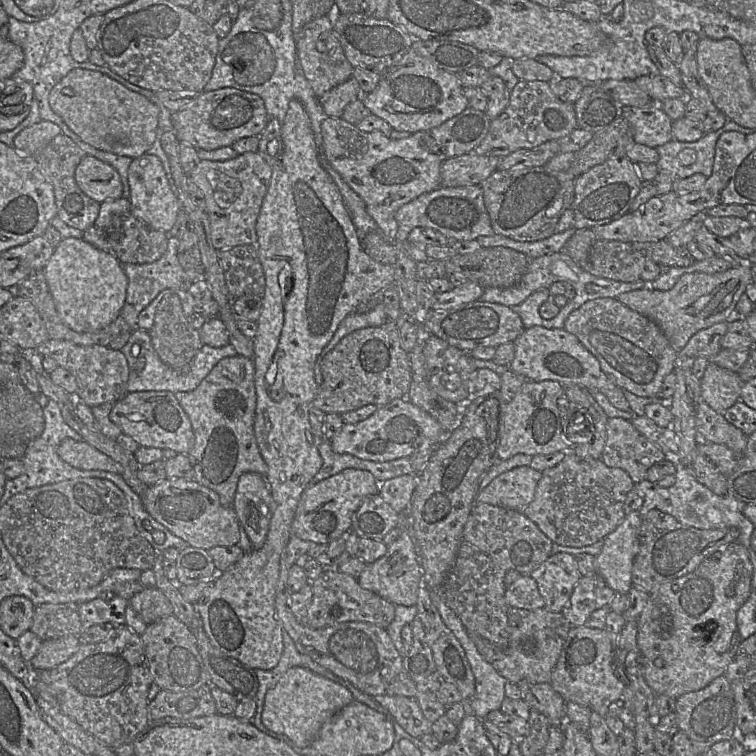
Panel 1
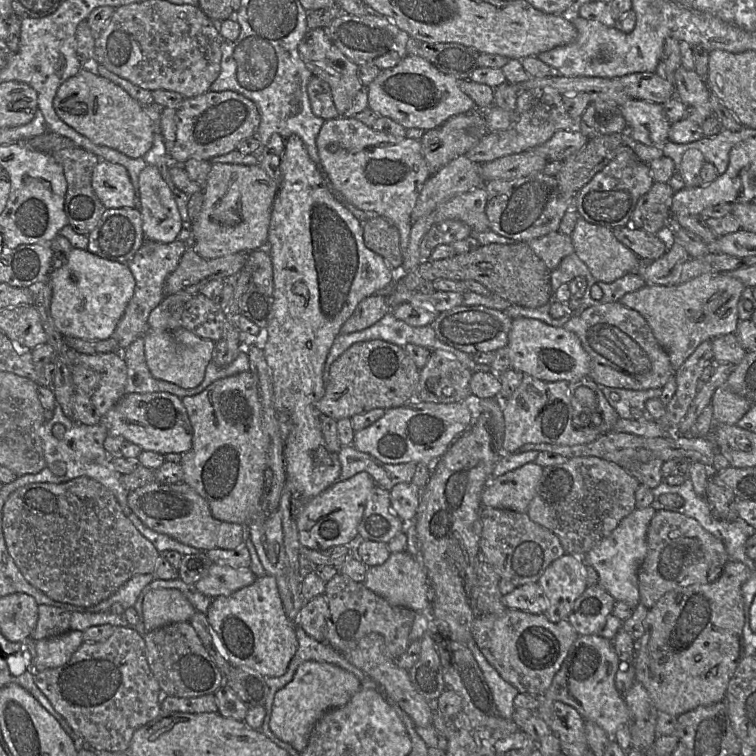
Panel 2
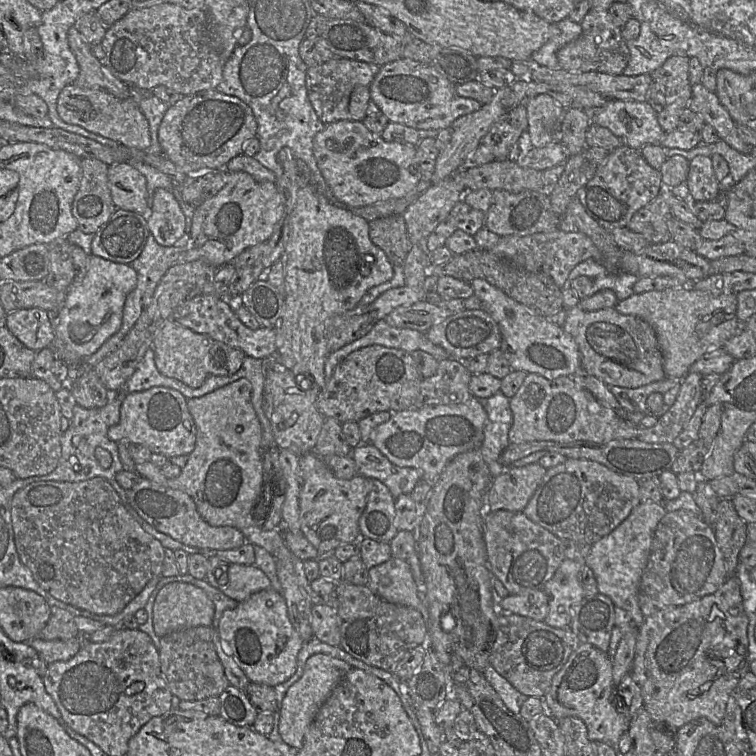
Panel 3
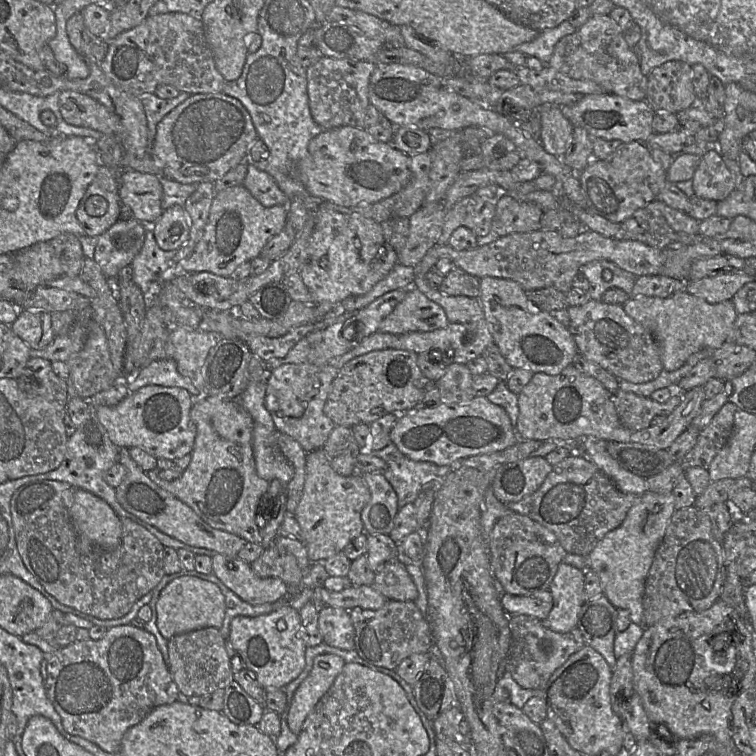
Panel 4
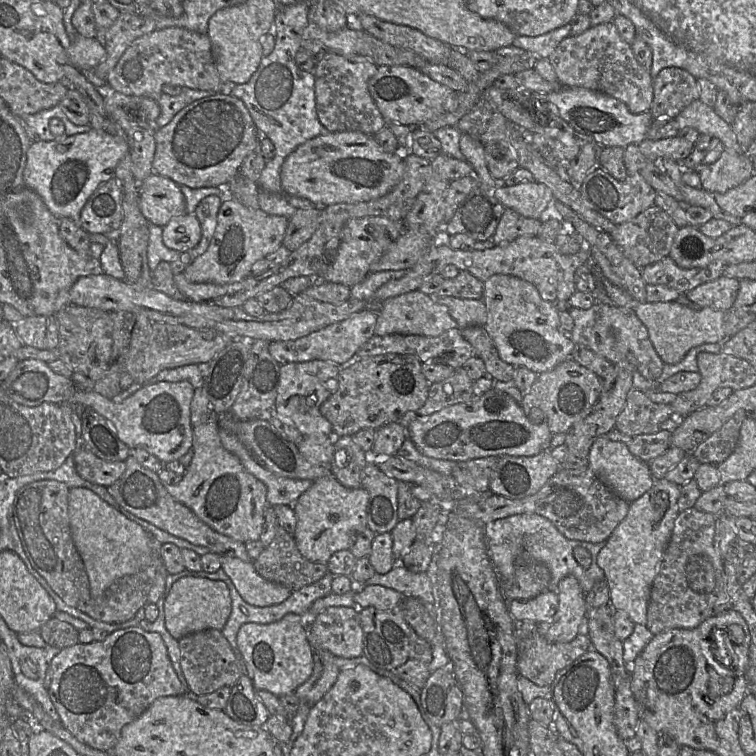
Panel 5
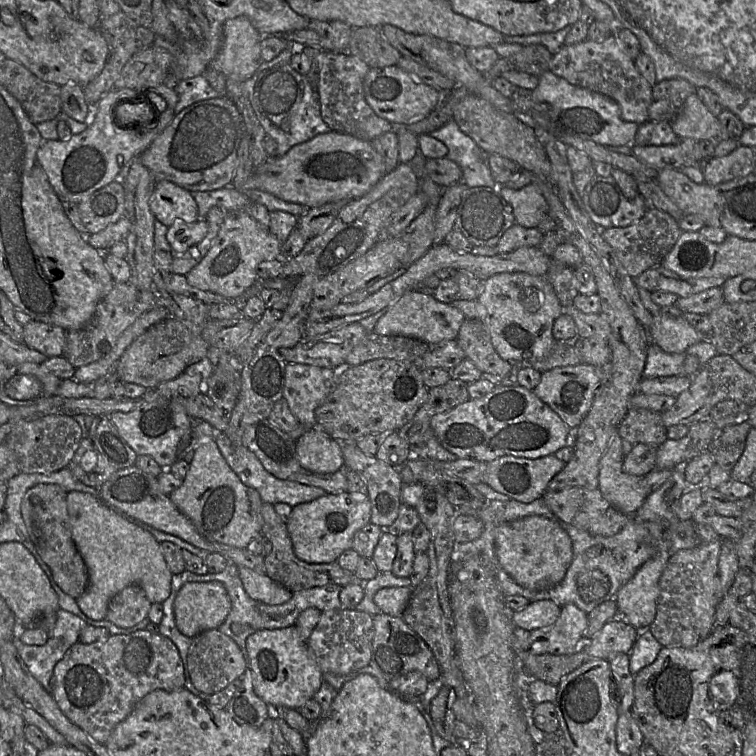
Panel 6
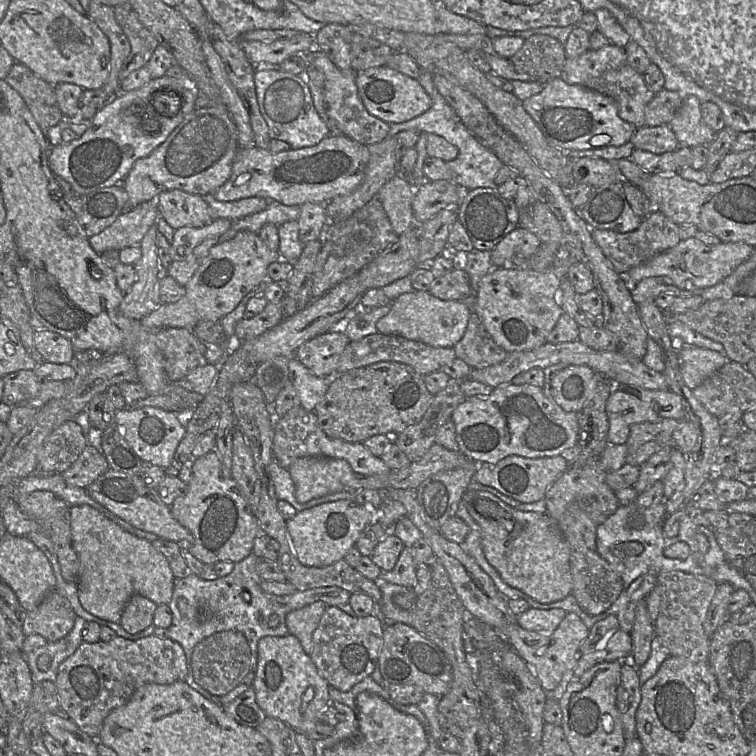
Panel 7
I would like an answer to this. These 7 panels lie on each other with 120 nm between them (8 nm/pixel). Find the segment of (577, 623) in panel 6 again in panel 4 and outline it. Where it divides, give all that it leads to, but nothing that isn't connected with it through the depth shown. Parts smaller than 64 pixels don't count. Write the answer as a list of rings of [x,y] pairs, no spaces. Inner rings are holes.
[[[561,563],[549,587],[553,608],[542,625],[559,634],[576,628],[584,602],[584,571]]]

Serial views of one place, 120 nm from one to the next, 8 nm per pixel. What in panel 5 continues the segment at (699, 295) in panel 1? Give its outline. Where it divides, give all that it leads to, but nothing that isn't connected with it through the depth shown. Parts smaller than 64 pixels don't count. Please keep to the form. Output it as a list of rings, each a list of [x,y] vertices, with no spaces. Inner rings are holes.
[[[677,301],[638,302],[634,312],[645,325],[649,339],[665,364],[680,362],[693,347],[705,343],[722,343],[725,340],[725,311],[709,307],[691,308]]]

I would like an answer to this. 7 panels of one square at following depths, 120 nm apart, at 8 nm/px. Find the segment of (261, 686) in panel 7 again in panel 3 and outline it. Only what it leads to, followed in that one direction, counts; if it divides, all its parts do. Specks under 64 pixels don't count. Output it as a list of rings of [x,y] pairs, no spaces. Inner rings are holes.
[[[274,588],[265,589],[239,602],[234,609],[225,610],[219,621],[218,632],[221,638],[228,642],[230,655],[243,670],[251,682],[276,686],[287,681],[297,669],[297,656],[304,640],[293,627],[287,605],[282,594]]]

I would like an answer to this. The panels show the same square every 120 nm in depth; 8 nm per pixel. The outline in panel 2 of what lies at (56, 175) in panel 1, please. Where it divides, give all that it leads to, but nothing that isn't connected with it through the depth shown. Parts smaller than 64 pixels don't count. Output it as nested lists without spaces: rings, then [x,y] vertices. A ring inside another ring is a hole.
[[[79,146],[57,150],[52,152],[51,155],[63,167],[67,181],[64,211],[68,223],[75,232],[88,235],[96,227],[106,211],[106,207],[95,194],[91,183],[93,170],[100,159],[95,154]]]

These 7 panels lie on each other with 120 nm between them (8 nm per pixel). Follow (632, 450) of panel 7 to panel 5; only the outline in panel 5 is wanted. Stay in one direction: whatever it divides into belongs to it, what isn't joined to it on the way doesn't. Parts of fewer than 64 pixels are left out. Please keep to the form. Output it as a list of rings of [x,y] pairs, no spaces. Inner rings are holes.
[[[633,388],[627,395],[615,427],[631,437],[654,434],[661,430],[660,425],[672,414],[671,405],[655,403],[648,398],[646,392]]]

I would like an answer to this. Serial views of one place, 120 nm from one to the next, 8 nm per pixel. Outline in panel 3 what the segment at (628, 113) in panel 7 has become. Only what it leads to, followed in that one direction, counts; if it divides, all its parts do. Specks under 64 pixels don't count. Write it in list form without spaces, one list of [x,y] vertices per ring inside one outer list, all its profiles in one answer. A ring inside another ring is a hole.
[[[591,8],[583,18],[581,26],[581,35],[557,52],[559,67],[570,72],[594,71],[610,75],[623,74],[630,59],[630,50],[622,37],[622,28],[614,23],[609,11]]]

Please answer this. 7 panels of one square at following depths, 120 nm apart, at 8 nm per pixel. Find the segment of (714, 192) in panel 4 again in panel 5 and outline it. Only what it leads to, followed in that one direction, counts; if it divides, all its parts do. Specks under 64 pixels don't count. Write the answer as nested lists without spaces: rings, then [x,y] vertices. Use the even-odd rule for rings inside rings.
[[[725,148],[721,156],[711,164],[698,167],[701,185],[704,190],[709,192],[724,193],[749,179],[755,172],[751,153],[743,150]]]

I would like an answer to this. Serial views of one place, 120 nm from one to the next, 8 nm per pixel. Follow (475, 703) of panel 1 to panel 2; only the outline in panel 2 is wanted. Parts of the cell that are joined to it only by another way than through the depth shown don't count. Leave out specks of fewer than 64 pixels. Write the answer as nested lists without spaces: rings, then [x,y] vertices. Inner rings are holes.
[[[474,639],[468,642],[467,647],[472,652],[475,661],[483,673],[498,711],[502,717],[510,719],[515,710],[514,698],[518,695],[519,691],[505,681],[497,670],[489,664]]]

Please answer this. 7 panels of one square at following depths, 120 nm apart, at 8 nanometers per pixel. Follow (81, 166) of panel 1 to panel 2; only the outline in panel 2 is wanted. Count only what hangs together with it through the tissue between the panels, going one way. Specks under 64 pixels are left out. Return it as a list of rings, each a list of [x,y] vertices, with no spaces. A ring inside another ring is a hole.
[[[100,159],[93,170],[91,183],[106,209],[136,207],[136,194],[124,166]]]

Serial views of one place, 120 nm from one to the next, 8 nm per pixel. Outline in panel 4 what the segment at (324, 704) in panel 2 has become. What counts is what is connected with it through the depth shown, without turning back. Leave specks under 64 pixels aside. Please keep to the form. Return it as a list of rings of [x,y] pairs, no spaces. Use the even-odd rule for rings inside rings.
[[[319,654],[314,658],[309,675],[296,689],[287,713],[291,732],[299,735],[308,714],[321,697],[329,690],[345,661],[334,654]]]

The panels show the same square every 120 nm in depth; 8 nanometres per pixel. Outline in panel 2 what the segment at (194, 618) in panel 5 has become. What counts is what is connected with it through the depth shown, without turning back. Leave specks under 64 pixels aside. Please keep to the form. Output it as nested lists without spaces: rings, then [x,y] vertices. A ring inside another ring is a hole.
[[[174,588],[150,590],[142,602],[143,621],[147,631],[186,621],[197,611],[181,591]]]

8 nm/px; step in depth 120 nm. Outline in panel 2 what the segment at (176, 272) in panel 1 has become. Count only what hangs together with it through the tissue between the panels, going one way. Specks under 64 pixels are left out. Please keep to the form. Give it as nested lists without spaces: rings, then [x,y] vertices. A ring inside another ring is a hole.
[[[145,238],[141,247],[127,263],[127,266],[135,279],[135,288],[133,295],[111,336],[117,340],[120,346],[119,353],[138,337],[144,338],[144,334],[149,328],[149,314],[163,299],[166,278],[176,269],[185,249],[186,241],[181,238],[177,238],[170,243],[160,243]]]

